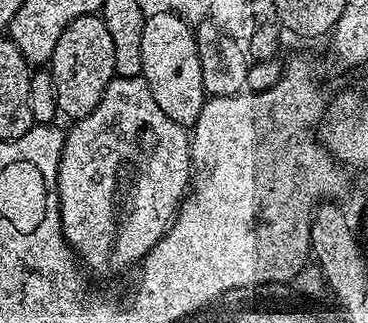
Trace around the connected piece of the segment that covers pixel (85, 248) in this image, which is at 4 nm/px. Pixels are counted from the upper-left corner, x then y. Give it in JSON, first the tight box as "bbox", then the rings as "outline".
{"bbox":[55,77,191,272],"outline":[[[144,77],[135,78],[114,78],[109,81],[99,104],[87,116],[76,119],[73,126],[65,134],[65,143],[61,149],[61,158],[55,163],[55,185],[57,187],[57,204],[61,208],[61,230],[65,233],[65,240],[69,243],[70,248],[75,251],[78,259],[85,262],[97,272],[109,272],[116,262],[122,262],[123,265],[129,266],[140,263],[141,259],[149,253],[149,249],[165,235],[169,229],[169,223],[173,221],[187,191],[191,186],[191,163],[189,160],[189,143],[191,134],[184,126],[180,126],[159,104],[155,104],[155,96],[151,96],[151,88],[146,84]]]}

